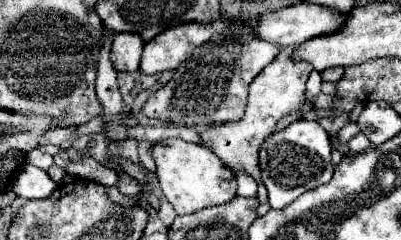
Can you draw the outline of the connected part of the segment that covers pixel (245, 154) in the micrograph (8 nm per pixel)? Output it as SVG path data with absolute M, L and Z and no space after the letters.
M293 47L283 49L273 63L269 63L249 85L249 97L247 97L247 107L245 115L239 121L231 123L219 123L207 127L199 139L201 145L211 149L219 159L223 159L225 167L229 167L235 175L247 173L251 175L257 183L261 183L261 169L259 169L259 149L263 141L277 131L279 121L289 115L289 113L299 113L301 105L305 103L305 83L313 67L309 63L295 63L291 59Z

